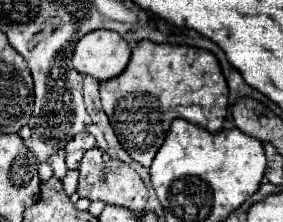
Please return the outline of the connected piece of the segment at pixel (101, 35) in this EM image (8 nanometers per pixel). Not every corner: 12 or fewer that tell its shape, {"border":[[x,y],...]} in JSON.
{"border":[[97,29],[77,41],[73,67],[105,81],[127,67],[119,33]]}

